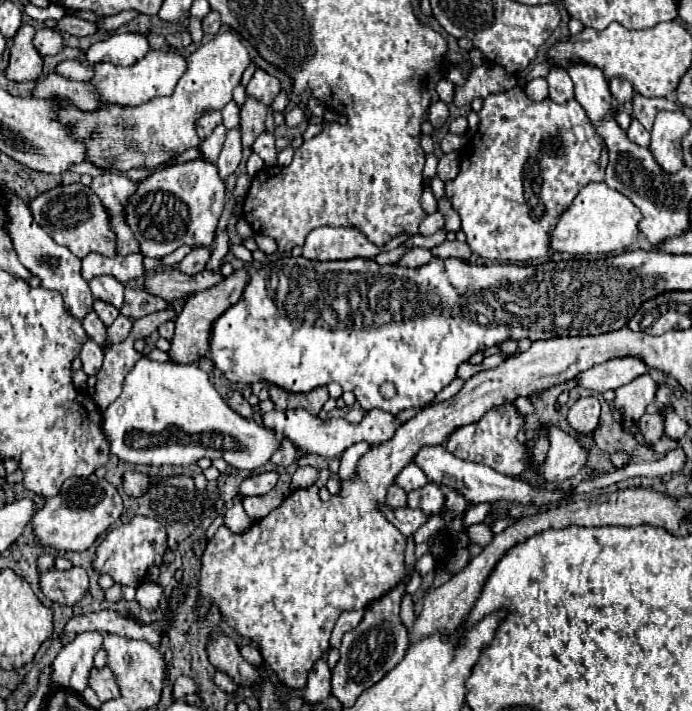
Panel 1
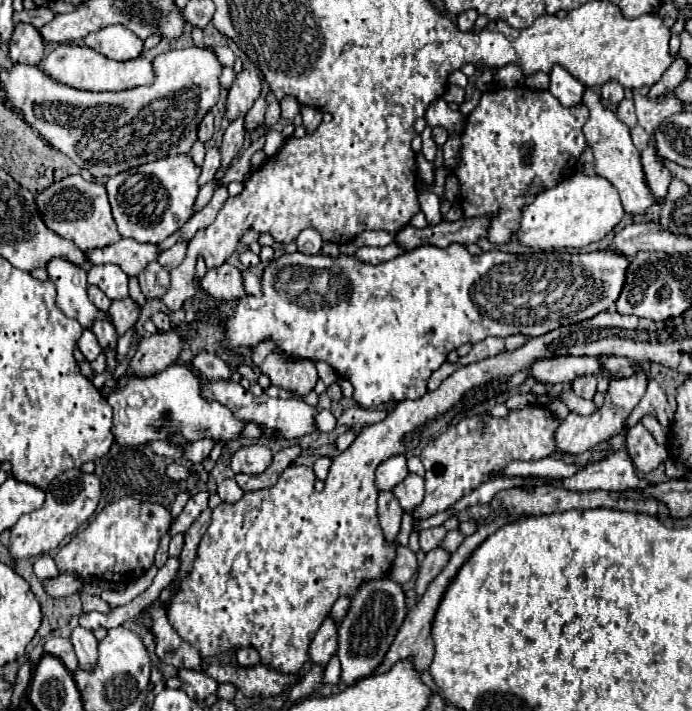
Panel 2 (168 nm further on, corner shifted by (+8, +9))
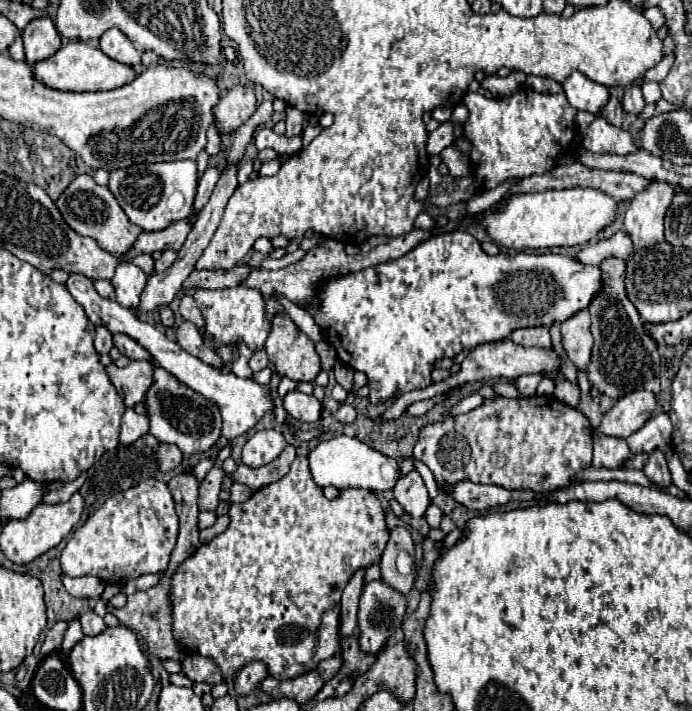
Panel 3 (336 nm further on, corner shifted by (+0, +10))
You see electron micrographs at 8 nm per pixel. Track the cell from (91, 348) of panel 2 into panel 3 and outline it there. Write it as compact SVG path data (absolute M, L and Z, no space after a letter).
M97 326L97 336L95 336L95 350L99 354L109 354L113 348L113 334L105 326Z

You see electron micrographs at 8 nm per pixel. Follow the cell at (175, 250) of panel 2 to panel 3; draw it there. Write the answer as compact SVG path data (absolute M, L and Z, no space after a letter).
M165 250L159 256L159 260L155 262L155 272L165 272L175 262L175 258L177 258L177 252L175 250Z

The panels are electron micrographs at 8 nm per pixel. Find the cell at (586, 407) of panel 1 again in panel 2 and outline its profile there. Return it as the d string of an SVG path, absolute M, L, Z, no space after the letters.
M585 375L585 377L573 381L575 395L579 395L583 399L593 399L595 397L595 387L597 387L597 377L593 377L593 375Z

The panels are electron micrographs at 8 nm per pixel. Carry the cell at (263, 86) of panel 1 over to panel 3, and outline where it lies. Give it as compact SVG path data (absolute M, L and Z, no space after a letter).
M235 86L225 96L221 96L221 100L217 102L217 108L213 108L213 116L215 116L213 124L223 136L229 132L235 132L245 120L253 116L255 110L257 110L257 100L255 100L253 88Z

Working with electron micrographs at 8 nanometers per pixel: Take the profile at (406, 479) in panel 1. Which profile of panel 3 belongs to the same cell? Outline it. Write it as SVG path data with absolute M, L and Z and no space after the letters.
M345 434L319 442L309 452L307 460L309 460L311 476L313 476L313 480L319 488L335 486L339 490L365 488L365 490L371 490L371 492L379 492L379 490L391 490L401 476L399 474L399 464L397 464L395 458L389 458L389 456L373 450L365 442L361 442L357 438L351 438L351 436L345 436Z

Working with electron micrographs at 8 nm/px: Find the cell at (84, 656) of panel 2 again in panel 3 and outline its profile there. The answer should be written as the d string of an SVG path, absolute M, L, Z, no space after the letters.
M91 610L91 612L83 612L79 620L81 620L83 632L85 632L87 636L97 636L97 634L101 634L101 632L105 630L105 622L103 622L103 618L99 618L93 610Z

